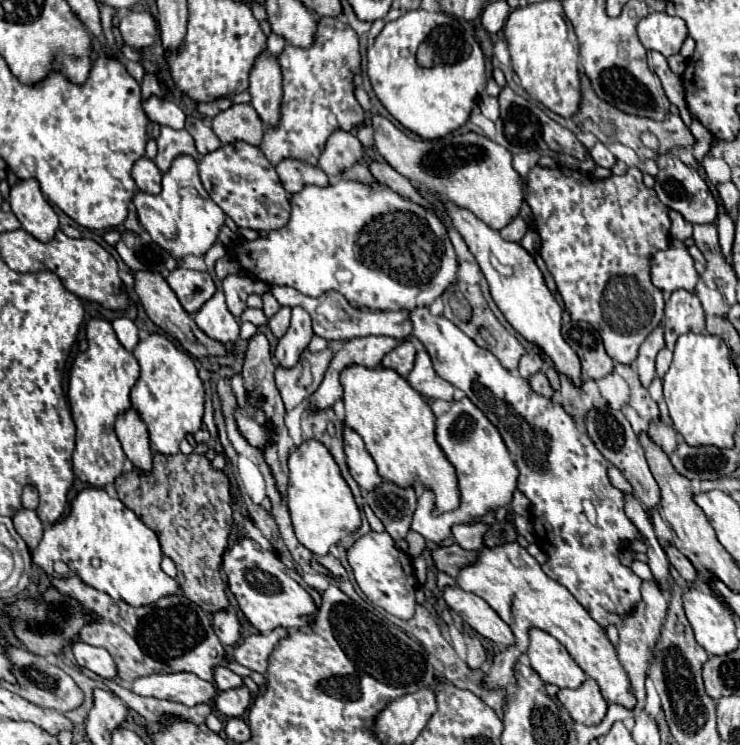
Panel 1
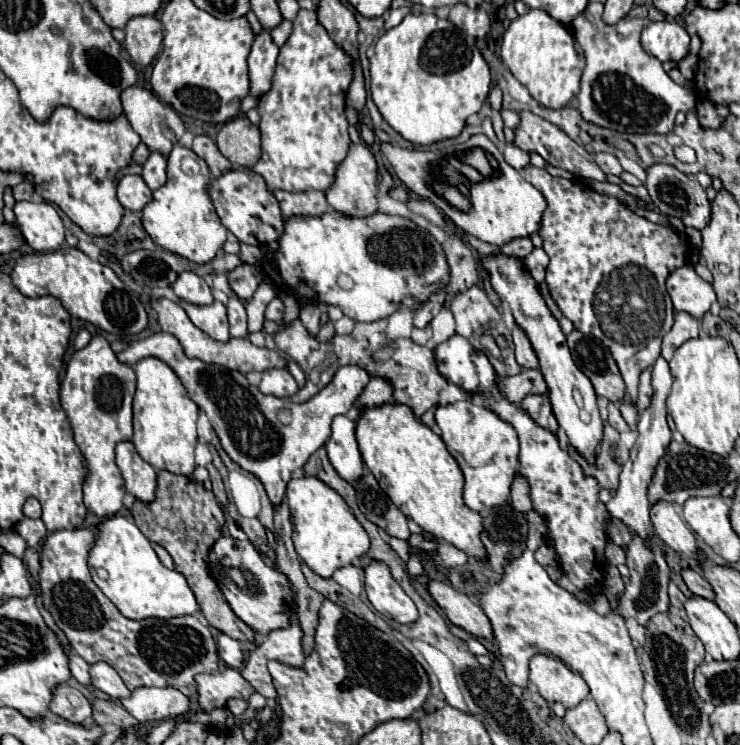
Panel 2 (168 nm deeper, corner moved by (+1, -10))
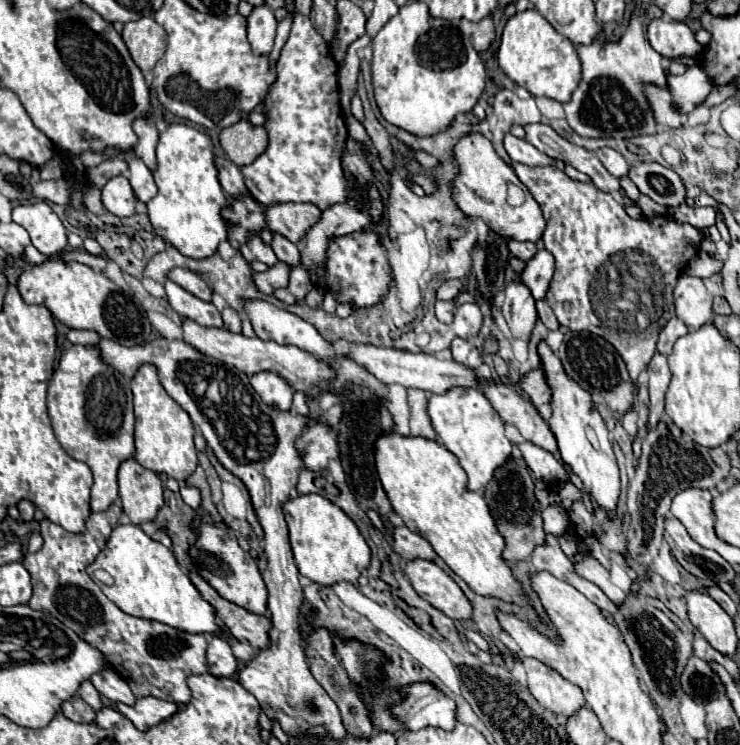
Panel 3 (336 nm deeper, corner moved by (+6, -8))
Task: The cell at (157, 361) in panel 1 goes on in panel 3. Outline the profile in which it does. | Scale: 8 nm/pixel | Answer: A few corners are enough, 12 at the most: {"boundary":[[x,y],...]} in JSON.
{"boundary":[[152,366],[132,378],[136,460],[186,480],[194,426]]}

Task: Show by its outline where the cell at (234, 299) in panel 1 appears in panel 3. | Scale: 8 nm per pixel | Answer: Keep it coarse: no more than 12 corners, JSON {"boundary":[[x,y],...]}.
{"boundary":[[226,306],[222,310],[224,328],[240,332],[240,314]]}

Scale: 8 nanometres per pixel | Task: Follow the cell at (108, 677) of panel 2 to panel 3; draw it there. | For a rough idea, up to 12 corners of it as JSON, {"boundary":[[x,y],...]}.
{"boundary":[[112,670],[94,674],[96,690],[112,702],[132,706],[136,696]]}

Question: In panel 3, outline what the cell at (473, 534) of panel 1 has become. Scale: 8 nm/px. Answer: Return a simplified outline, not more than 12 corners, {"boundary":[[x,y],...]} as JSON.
{"boundary":[[406,526],[394,528],[392,548],[404,558],[436,560],[434,548]]}

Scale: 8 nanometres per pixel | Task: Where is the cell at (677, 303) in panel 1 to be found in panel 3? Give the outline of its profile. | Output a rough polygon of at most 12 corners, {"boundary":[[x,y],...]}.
{"boundary":[[672,316],[660,330],[658,352],[668,356],[674,342],[688,332],[680,318]]}

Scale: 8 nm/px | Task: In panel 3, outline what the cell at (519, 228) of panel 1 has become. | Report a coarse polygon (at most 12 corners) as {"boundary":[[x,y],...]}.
{"boundary":[[510,240],[516,258],[528,262],[538,252],[534,242]]}

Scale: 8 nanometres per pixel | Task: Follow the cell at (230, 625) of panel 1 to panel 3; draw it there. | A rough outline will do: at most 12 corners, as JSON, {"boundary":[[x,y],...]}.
{"boundary":[[218,634],[208,636],[206,662],[216,678],[236,672],[232,648]]}

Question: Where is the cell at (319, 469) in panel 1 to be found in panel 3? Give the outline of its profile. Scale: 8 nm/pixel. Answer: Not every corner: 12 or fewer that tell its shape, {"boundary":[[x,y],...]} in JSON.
{"boundary":[[318,494],[284,504],[294,560],[320,586],[358,586],[370,548]]}

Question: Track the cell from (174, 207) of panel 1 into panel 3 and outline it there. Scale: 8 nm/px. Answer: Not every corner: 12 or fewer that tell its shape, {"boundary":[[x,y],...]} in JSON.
{"boundary":[[160,134],[148,202],[156,234],[184,256],[228,236],[212,138]]}

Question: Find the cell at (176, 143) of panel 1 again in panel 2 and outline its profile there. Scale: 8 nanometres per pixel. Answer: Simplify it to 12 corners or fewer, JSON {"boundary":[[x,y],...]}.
{"boundary":[[153,152],[143,164],[143,180],[157,190],[167,180],[167,156]]}

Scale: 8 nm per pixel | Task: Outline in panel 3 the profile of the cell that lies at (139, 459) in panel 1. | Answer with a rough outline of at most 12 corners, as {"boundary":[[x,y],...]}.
{"boundary":[[130,458],[120,464],[124,514],[152,522],[164,506],[160,476]]}

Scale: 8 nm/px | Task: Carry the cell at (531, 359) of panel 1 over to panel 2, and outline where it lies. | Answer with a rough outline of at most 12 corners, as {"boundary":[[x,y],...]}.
{"boundary":[[513,328],[515,358],[521,368],[539,368],[533,346]]}

